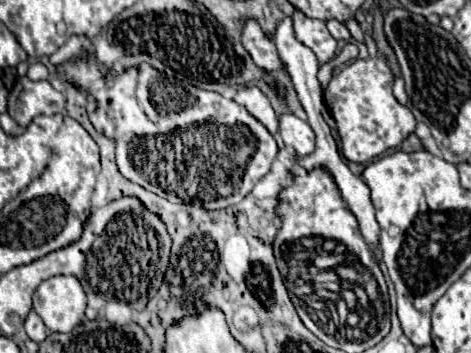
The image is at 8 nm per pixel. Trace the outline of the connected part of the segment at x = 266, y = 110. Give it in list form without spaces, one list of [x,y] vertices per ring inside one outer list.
[[[251,86],[251,88],[241,88],[237,94],[235,94],[235,98],[233,98],[237,104],[241,104],[241,106],[245,106],[271,134],[273,134],[273,138],[281,144],[283,140],[281,140],[281,136],[279,136],[279,124],[277,124],[277,114],[275,114],[275,110],[271,108],[271,104],[269,104],[269,100],[267,100],[267,96],[259,90],[259,88],[255,88],[255,86]]]

